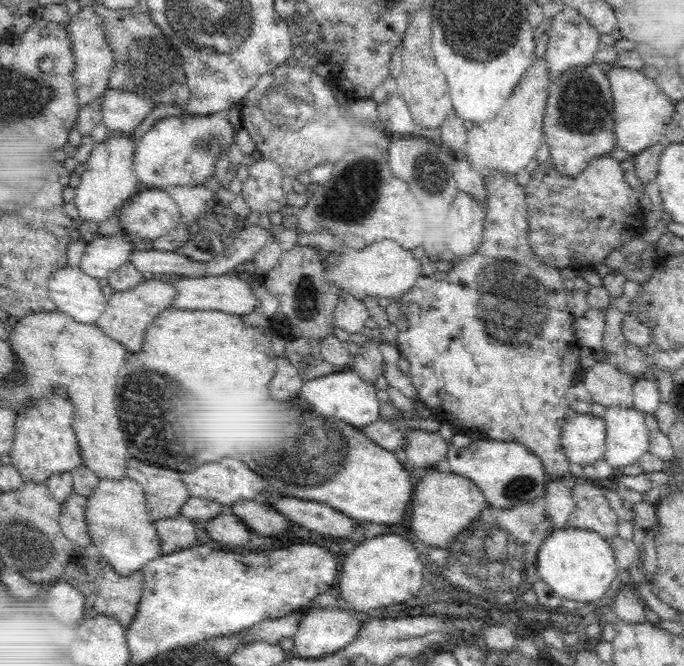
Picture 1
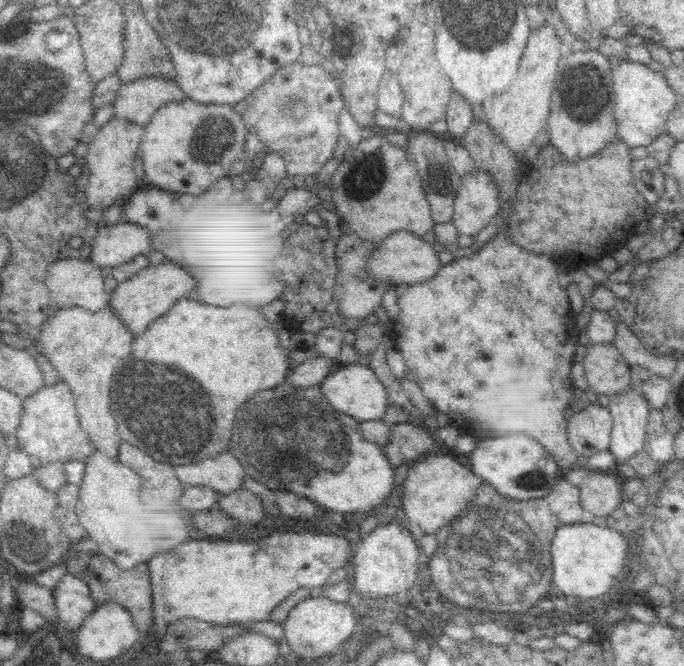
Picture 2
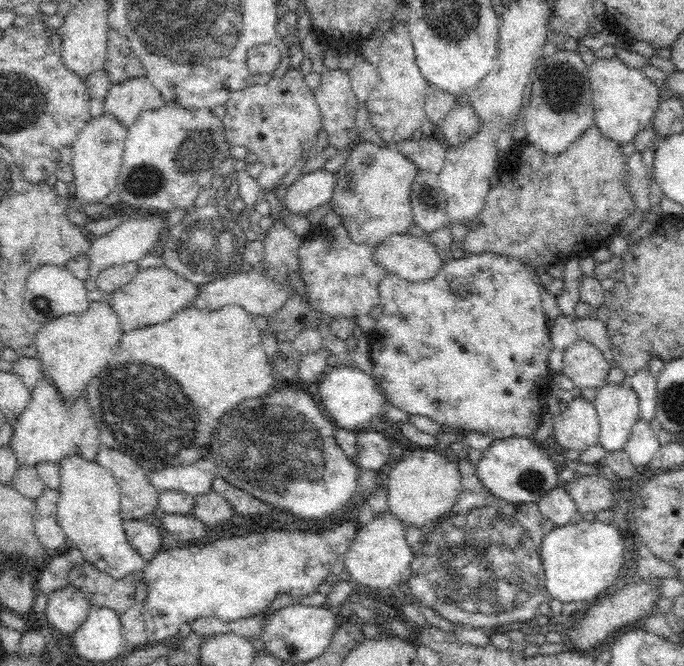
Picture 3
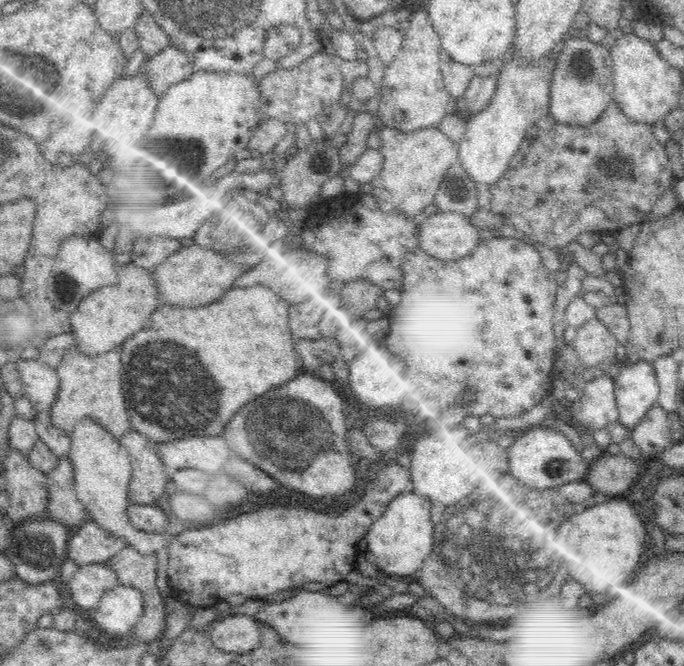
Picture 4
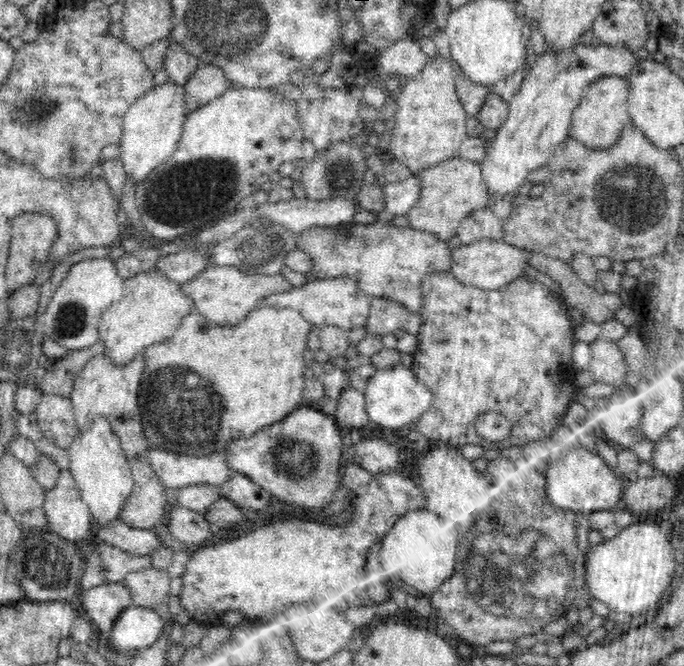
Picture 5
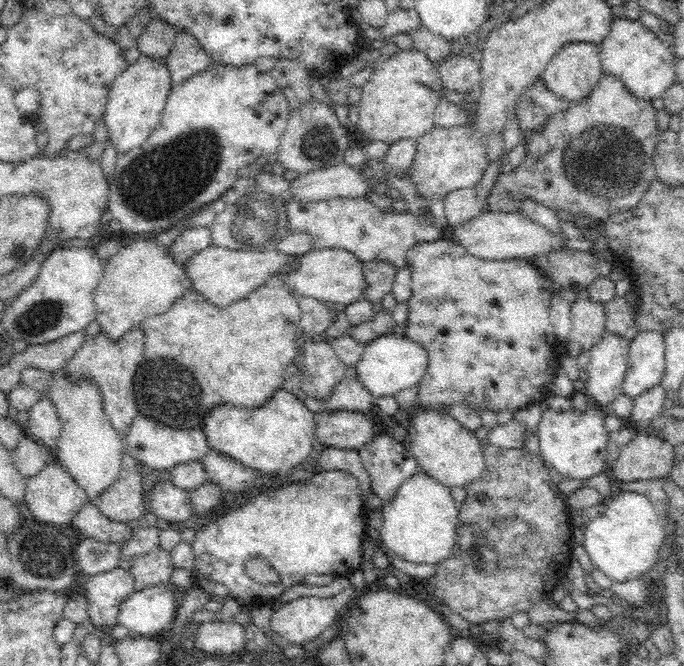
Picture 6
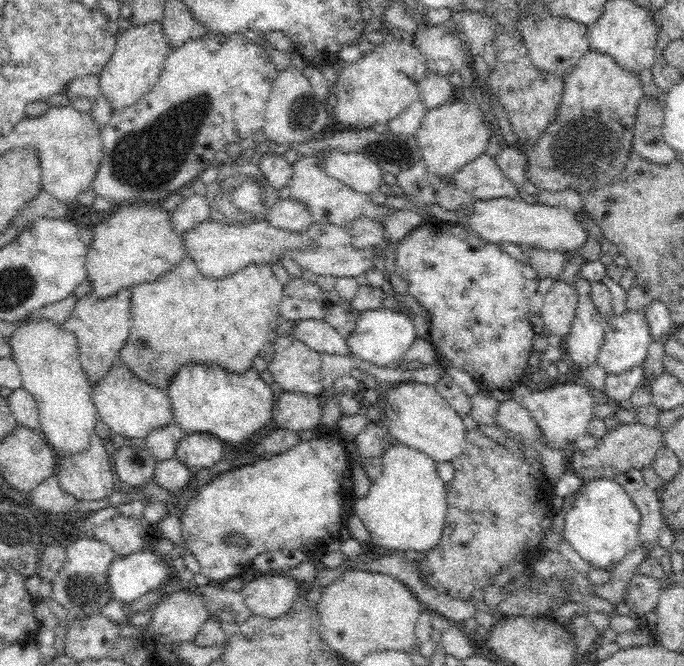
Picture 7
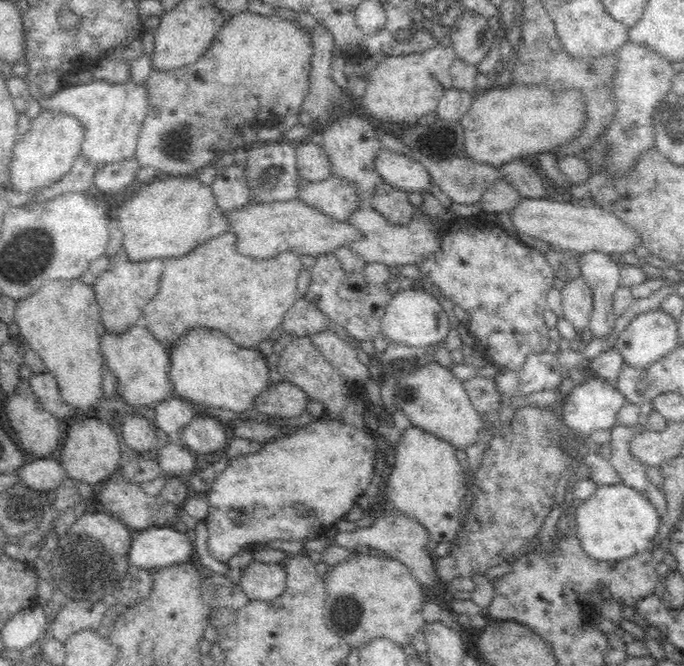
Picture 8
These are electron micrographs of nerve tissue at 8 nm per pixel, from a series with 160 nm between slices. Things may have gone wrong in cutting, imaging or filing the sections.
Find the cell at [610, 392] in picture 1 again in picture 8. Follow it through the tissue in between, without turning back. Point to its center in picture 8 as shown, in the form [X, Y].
[577, 300]

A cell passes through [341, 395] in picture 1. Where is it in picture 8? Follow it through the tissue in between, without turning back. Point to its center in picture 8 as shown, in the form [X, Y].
[412, 318]

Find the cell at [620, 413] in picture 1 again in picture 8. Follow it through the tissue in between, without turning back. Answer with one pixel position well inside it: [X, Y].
[652, 335]

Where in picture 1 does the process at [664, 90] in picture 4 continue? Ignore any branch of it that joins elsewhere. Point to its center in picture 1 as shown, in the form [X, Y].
[642, 111]

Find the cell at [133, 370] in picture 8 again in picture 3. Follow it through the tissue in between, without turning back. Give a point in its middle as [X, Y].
[197, 479]

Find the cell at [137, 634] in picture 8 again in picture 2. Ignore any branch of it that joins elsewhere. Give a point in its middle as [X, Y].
[251, 650]

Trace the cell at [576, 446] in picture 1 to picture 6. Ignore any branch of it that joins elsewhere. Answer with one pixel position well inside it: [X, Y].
[608, 363]

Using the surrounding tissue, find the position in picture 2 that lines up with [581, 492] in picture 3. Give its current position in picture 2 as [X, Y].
[597, 485]

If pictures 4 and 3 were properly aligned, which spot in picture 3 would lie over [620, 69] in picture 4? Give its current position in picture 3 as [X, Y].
[600, 78]

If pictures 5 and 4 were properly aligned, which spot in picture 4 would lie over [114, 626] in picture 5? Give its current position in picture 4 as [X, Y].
[107, 598]

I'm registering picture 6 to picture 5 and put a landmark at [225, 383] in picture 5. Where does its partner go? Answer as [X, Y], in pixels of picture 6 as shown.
[210, 372]

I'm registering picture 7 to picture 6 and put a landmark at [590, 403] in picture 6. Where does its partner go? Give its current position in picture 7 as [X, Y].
[567, 392]

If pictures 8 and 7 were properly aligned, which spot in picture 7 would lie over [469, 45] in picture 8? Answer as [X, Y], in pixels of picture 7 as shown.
[438, 45]

